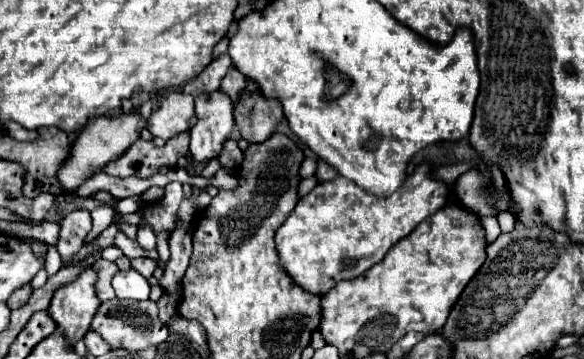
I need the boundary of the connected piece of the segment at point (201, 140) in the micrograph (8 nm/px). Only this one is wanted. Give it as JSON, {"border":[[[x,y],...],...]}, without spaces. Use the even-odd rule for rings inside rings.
{"border":[[[214,94],[210,102],[196,98],[196,124],[190,128],[190,156],[194,162],[208,162],[218,158],[224,142],[234,128],[234,106],[222,94]]]}

